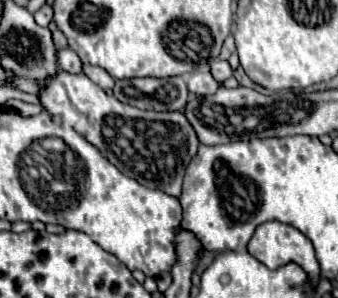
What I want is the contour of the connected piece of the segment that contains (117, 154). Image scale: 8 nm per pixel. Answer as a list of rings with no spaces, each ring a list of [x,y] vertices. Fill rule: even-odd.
[[[60,68],[54,76],[44,80],[38,98],[42,108],[54,120],[62,118],[64,124],[72,126],[80,136],[94,144],[122,174],[134,178],[146,188],[158,188],[176,198],[180,196],[184,170],[200,146],[184,112],[138,110],[106,94],[88,76],[68,74]]]

